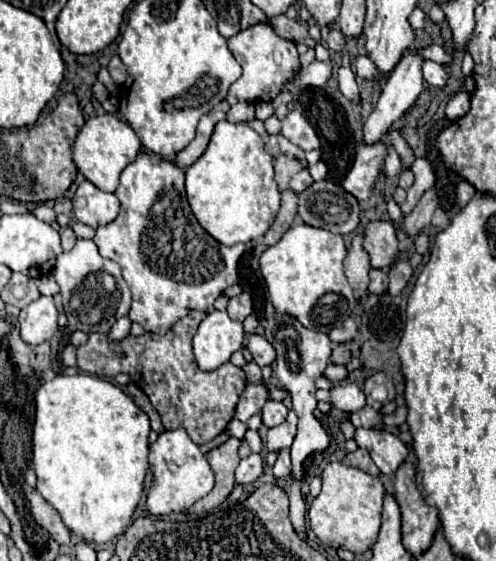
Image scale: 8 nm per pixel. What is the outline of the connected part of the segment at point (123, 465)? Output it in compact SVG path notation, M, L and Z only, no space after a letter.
M78 373L78 375L56 375L52 381L46 381L38 391L36 391L36 415L34 415L34 429L32 429L32 457L34 457L34 471L36 471L36 489L42 493L42 497L62 515L64 525L82 541L86 543L108 543L114 537L118 537L120 533L126 531L126 527L132 521L134 509L140 501L142 495L142 483L144 477L148 473L148 433L150 433L150 421L148 415L136 407L136 403L122 391L118 389L114 383L106 381L106 379L98 379L96 375L88 375L88 373Z

